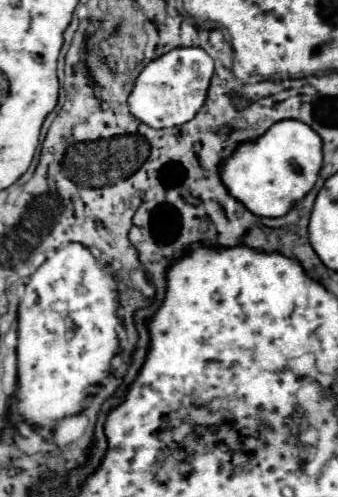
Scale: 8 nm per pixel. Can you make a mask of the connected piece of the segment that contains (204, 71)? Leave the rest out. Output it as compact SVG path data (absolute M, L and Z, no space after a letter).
M200 47L172 49L162 57L154 59L150 65L146 65L146 69L138 75L134 91L128 97L130 111L142 123L154 129L182 125L190 121L202 107L212 73L214 73L214 61L204 49Z

